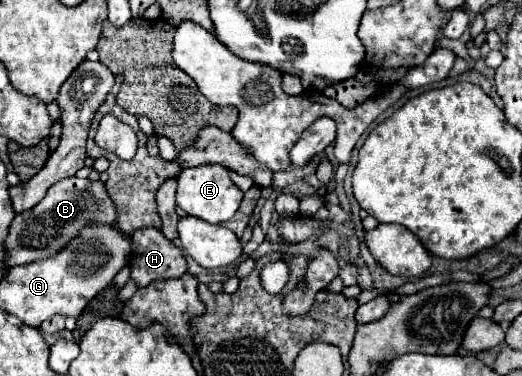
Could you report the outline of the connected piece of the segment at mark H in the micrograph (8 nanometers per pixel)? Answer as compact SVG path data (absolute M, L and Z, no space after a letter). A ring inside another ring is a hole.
M142 228L132 234L132 278L138 286L156 280L180 278L186 272L186 260L180 246L166 240L156 228Z

